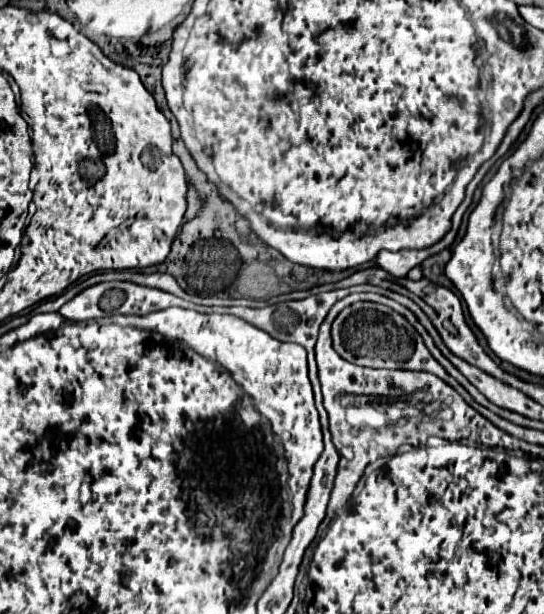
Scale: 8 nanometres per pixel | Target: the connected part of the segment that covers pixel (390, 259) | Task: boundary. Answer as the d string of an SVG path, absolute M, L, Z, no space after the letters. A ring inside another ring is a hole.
M450 233L436 245L432 245L430 249L424 249L424 251L382 251L376 259L376 265L386 269L388 273L396 275L396 277L406 277L408 271L416 265L420 265L424 259L444 251L446 247L450 247L450 243L454 241L454 237L450 237Z

